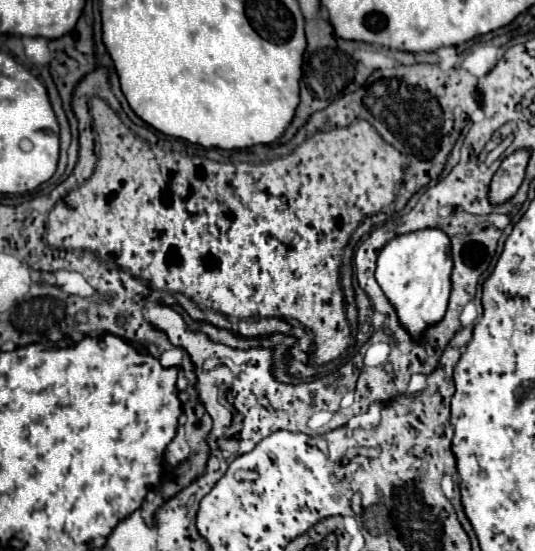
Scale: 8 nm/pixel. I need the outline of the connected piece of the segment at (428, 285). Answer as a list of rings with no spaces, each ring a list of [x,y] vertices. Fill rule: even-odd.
[[[427,227],[393,237],[379,253],[375,277],[391,305],[397,309],[405,329],[409,329],[413,337],[419,337],[429,325],[445,315],[451,293],[451,271],[453,257],[449,235],[439,227]]]

